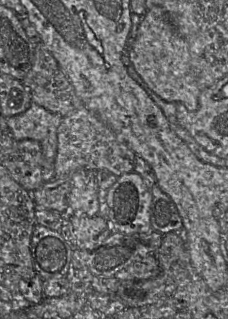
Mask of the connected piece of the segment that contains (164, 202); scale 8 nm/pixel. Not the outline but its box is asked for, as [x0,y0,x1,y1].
[151,184,183,234]

